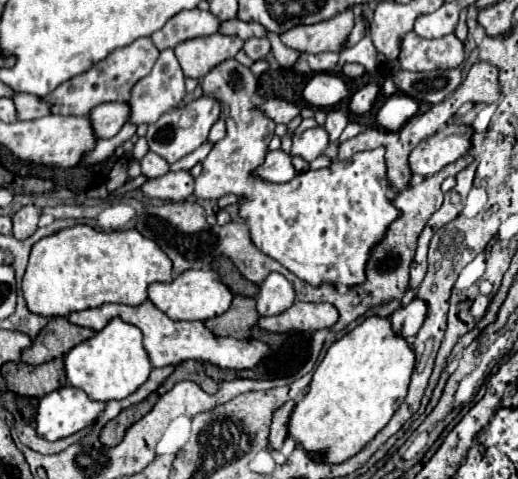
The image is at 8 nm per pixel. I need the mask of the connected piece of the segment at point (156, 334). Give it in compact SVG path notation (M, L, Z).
M144 301L136 307L130 305L112 305L104 303L94 309L74 311L68 315L68 321L80 327L90 327L94 331L100 331L110 319L120 317L126 323L136 325L144 335L144 347L148 351L152 367L166 367L166 365L178 365L186 359L196 361L208 361L224 369L250 369L254 367L264 355L266 355L266 343L256 339L234 339L234 337L218 337L212 331L204 327L202 321L172 321L166 313L156 309L150 301Z

